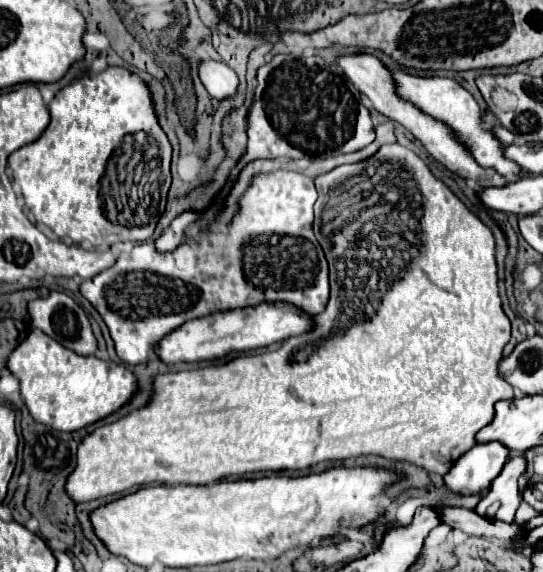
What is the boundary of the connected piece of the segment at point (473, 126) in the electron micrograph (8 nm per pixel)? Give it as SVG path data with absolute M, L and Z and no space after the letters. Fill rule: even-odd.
M387 67L389 73L391 73L391 79L393 79L393 85L395 85L395 93L399 95L399 99L403 101L409 101L413 103L415 107L419 107L425 115L441 121L443 125L447 125L455 139L459 143L463 143L469 153L473 155L473 159L485 167L485 169L495 169L501 177L505 177L507 181L517 181L517 177L521 173L527 173L523 171L515 161L507 159L503 155L503 145L501 141L493 135L493 131L485 129L483 127L483 119L481 119L481 109L479 105L475 103L475 99L471 97L471 93L467 89L463 89L457 81L453 79L447 79L447 77L415 77L415 75L409 75L405 71L401 71L399 67L391 69Z

